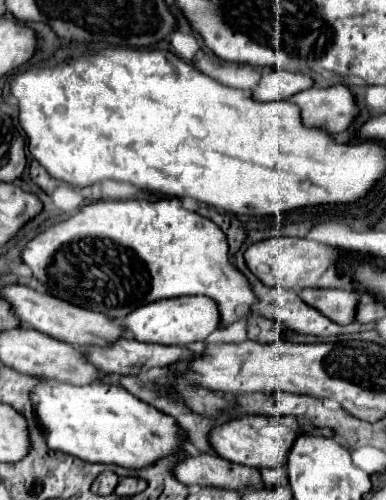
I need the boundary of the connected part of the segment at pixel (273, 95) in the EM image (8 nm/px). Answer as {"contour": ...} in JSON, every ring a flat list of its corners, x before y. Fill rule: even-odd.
{"contour":[[268,70,262,76,260,86,252,92,258,102,270,102,270,100,286,100,302,90,308,90,314,86,314,80,306,74,292,74,284,70]]}

